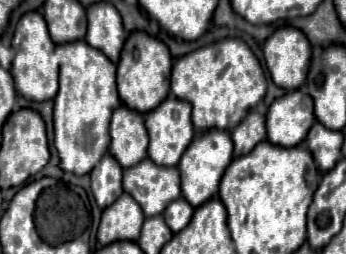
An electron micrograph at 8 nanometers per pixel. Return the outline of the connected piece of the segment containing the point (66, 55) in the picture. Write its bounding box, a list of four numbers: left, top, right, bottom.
[54,40,122,176]

